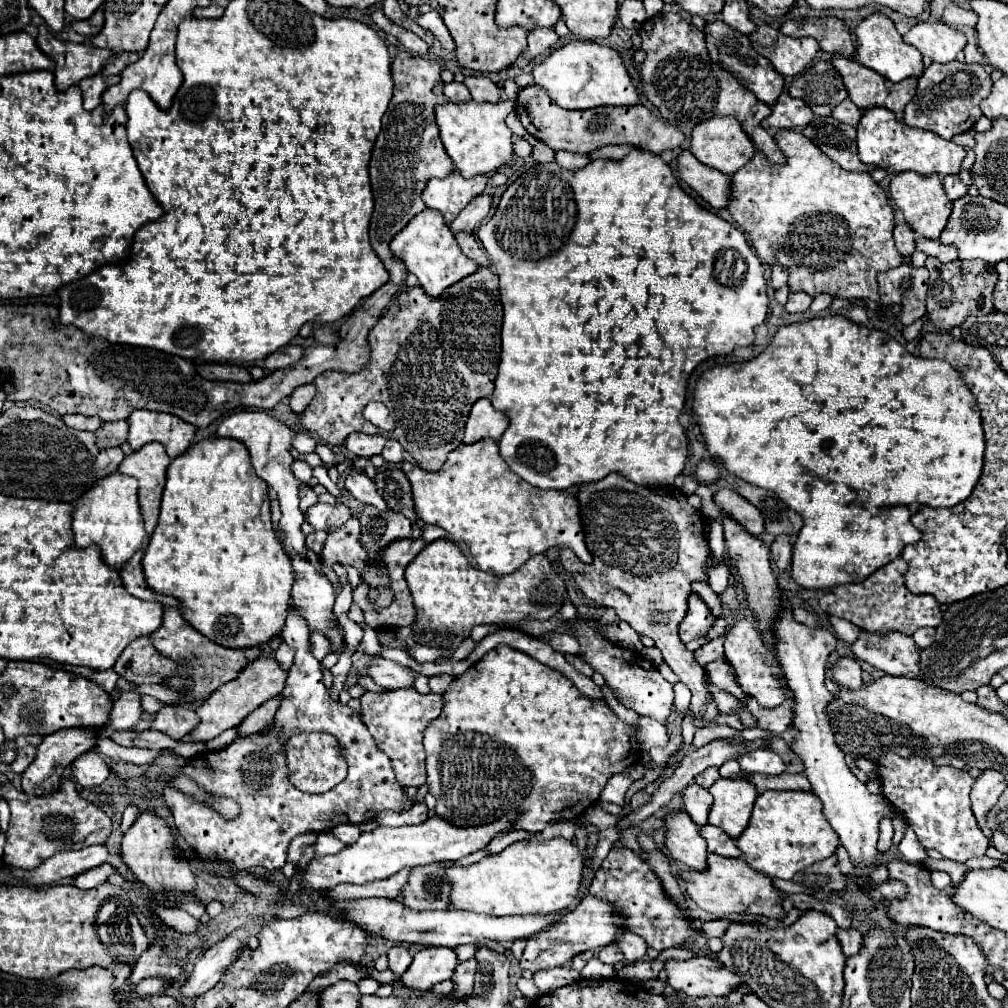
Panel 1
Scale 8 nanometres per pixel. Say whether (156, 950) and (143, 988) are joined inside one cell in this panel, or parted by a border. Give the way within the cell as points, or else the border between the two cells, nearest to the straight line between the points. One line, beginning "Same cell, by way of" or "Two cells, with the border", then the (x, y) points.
Two cells, with the border (129, 986), (134, 986), (135, 984), (138, 984), (139, 982), (146, 980), (147, 978), (154, 977), (165, 979), (167, 982), (169, 982), (169, 985)

